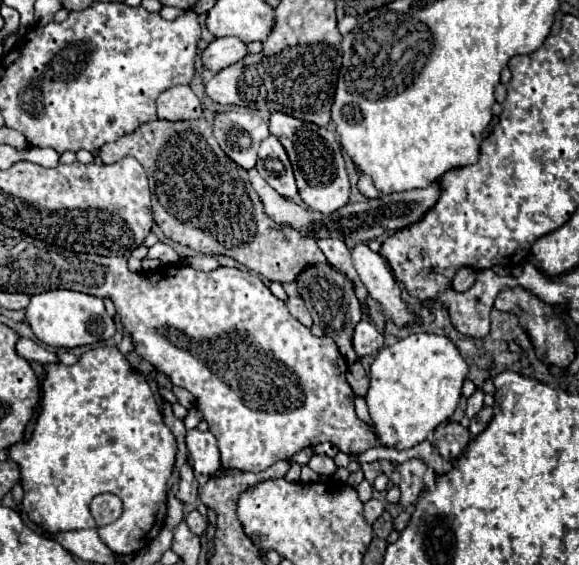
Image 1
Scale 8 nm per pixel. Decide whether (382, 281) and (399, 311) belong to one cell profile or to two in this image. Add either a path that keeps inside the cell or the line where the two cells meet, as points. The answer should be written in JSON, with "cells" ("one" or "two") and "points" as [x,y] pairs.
{"cells":"one","points":[[384,298]]}

